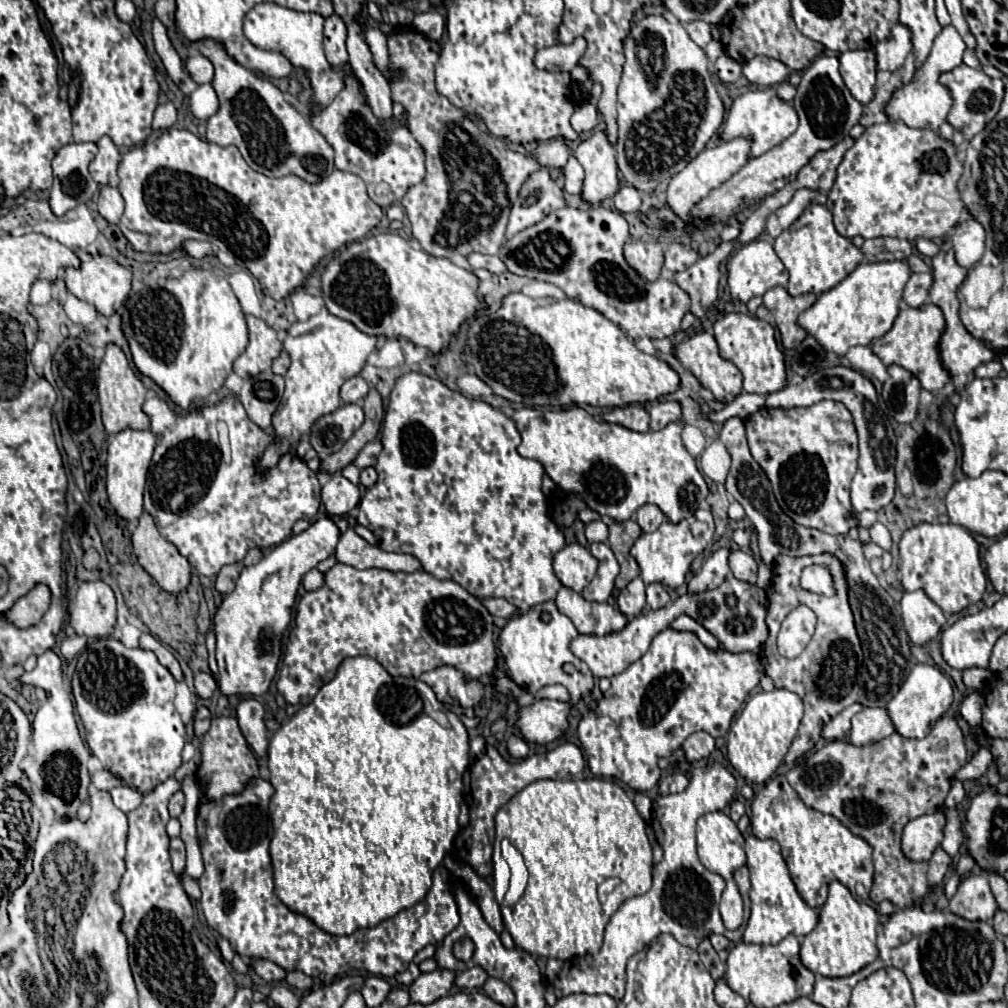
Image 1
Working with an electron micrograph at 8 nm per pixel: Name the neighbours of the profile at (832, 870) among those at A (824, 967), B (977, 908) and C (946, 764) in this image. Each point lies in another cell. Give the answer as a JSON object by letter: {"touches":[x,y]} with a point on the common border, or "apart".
{"A":{"touches":[828,889]},"B":"apart","C":{"touches":[839,821]}}

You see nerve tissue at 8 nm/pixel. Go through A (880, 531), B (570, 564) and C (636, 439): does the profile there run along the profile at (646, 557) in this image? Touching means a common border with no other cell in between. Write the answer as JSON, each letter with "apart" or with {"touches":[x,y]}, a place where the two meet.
{"A":"apart","B":"apart","C":{"touches":[684,518]}}

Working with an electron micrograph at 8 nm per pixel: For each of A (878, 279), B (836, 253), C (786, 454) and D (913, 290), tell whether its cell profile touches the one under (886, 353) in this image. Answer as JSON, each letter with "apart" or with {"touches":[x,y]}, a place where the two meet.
{"A":{"touches":[889,328]},"B":"apart","C":"apart","D":{"touches":[914,306]}}

